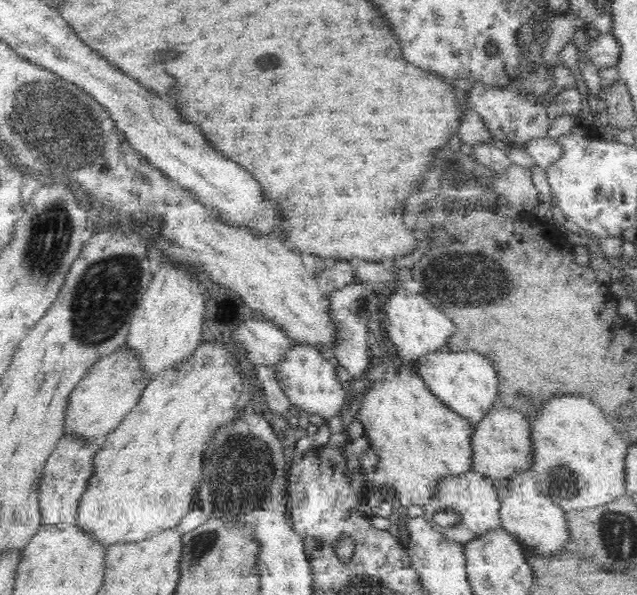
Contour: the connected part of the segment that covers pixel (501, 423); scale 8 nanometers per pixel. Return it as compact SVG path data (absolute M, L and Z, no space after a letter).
M497 401L489 415L483 417L483 421L475 426L473 433L473 470L485 474L498 486L508 484L508 480L529 471L533 467L533 455L535 455L535 443L532 438L531 420L525 414L507 407L503 402Z

